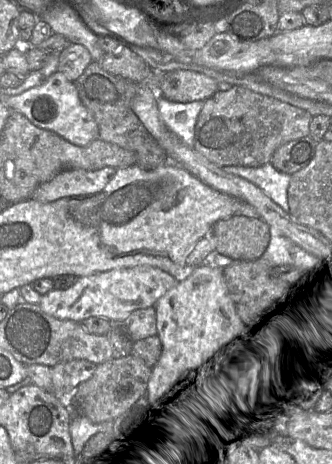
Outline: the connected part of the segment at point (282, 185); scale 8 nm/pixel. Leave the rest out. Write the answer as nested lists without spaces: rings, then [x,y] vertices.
[[[270,162],[260,167],[224,166],[222,169],[253,183],[286,213],[289,212],[288,187],[291,175],[278,171]]]

